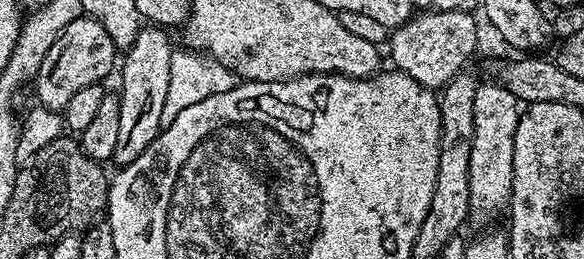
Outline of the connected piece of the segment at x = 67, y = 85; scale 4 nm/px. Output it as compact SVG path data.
M81 17L73 21L53 41L53 49L45 53L45 61L41 61L41 69L37 77L33 80L35 95L38 106L47 107L49 110L62 112L69 105L74 95L80 90L85 89L85 85L94 83L103 83L106 75L111 70L116 70L117 59L115 63L117 48L105 31L102 25L94 17Z

